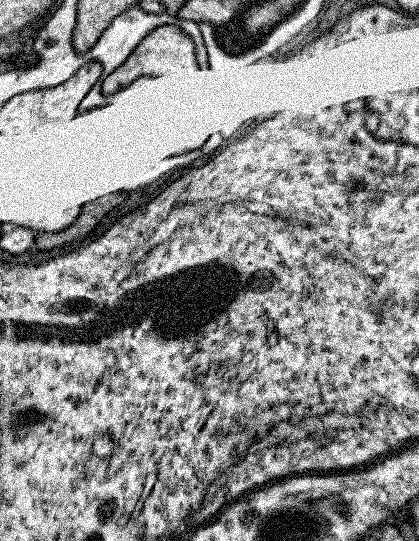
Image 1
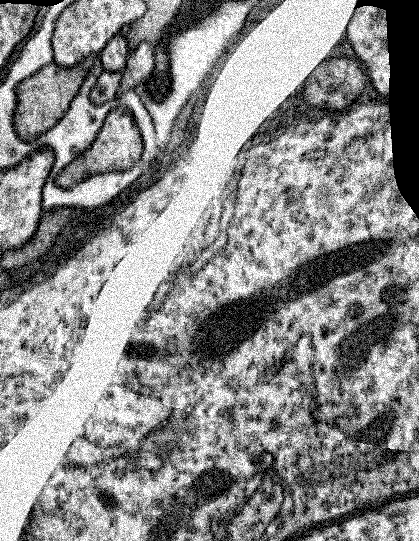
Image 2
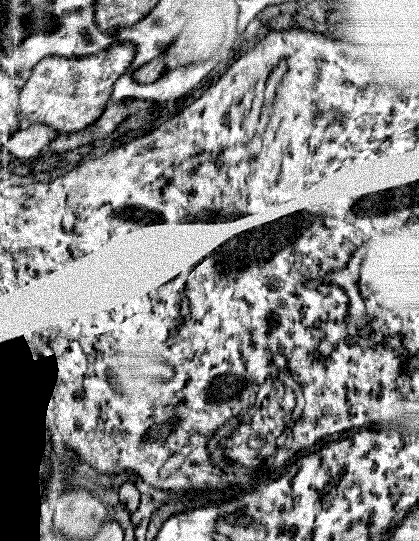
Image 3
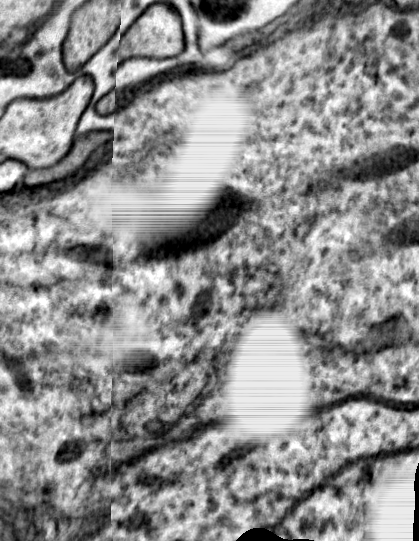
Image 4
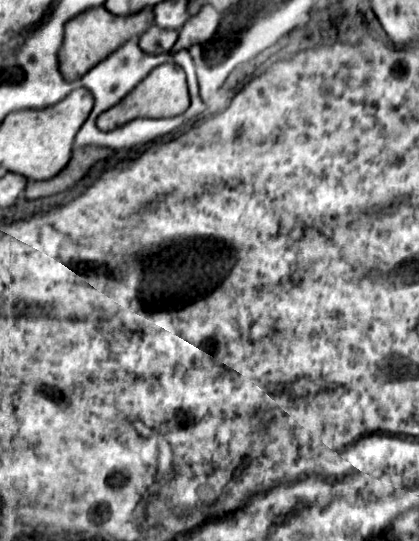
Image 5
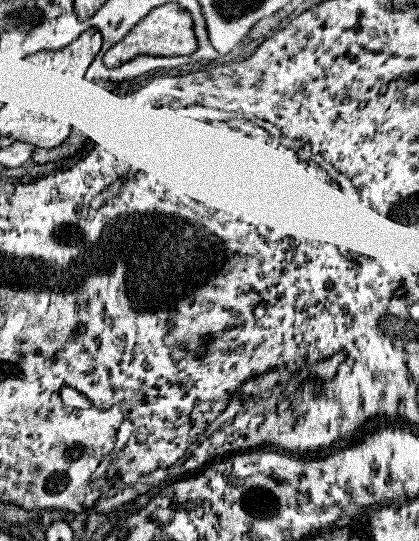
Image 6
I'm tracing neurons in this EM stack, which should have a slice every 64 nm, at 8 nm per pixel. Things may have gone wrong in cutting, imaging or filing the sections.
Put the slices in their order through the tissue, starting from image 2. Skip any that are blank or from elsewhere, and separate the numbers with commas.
2, 3, 4, 5, 6, 1

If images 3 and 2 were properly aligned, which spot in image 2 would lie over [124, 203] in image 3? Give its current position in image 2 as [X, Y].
[77, 319]

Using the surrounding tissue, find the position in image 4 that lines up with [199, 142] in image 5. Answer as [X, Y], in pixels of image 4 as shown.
[198, 90]

